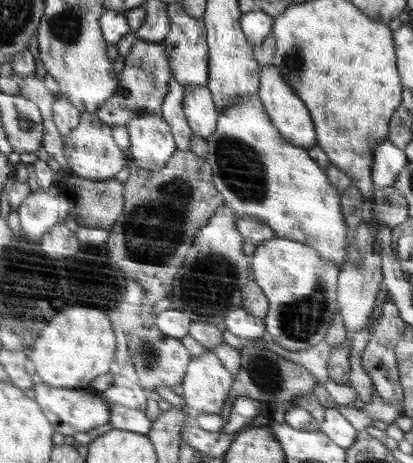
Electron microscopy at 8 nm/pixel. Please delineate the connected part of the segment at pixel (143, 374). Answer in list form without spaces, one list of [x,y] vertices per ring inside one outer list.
[[[137,328],[135,332],[131,332],[129,354],[131,354],[135,370],[139,374],[139,384],[145,386],[143,387],[145,392],[153,391],[155,386],[171,388],[175,384],[182,384],[191,360],[189,348],[183,346],[179,338],[171,338],[157,328],[149,328],[149,332],[145,328]]]

